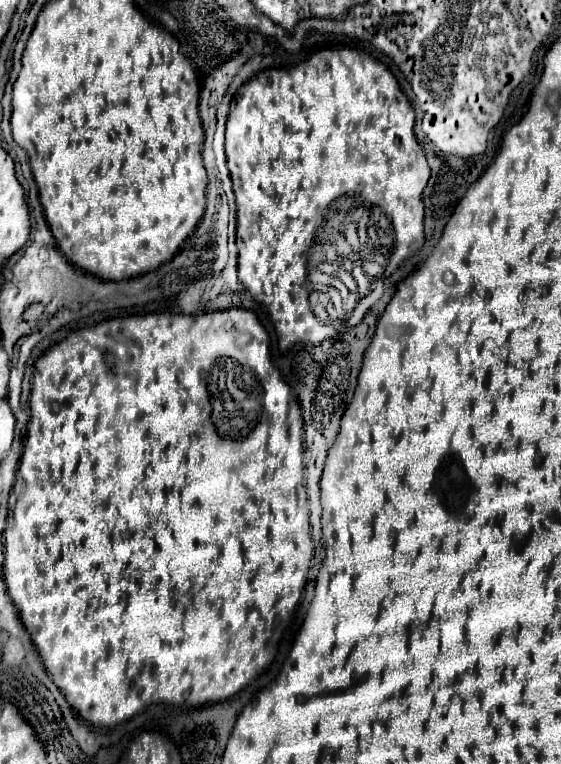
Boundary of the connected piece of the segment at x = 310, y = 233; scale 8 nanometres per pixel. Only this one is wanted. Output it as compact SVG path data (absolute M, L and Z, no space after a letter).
M326 46L311 52L306 61L292 69L274 68L252 77L230 103L226 157L238 205L238 277L248 293L268 309L282 351L294 343L318 345L344 327L342 323L320 325L310 309L306 265L314 235L320 229L358 233L360 243L382 253L384 271L380 277L390 277L388 267L395 271L424 243L422 191L430 179L430 169L414 135L414 109L394 75L364 51Z

